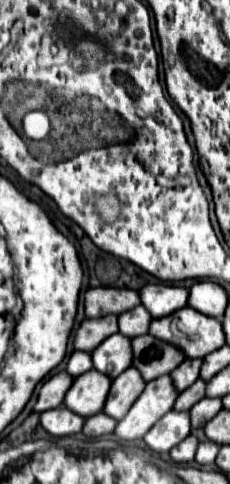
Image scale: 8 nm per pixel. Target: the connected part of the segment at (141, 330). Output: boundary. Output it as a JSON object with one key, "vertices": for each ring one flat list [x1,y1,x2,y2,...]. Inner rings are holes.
{"vertices":[[137,305,133,311,125,311,119,315,119,333,133,339,137,335,145,335,149,331,151,315,143,305]]}

